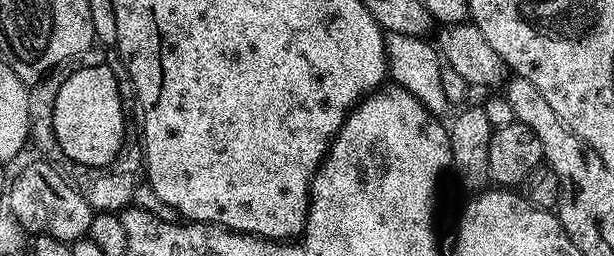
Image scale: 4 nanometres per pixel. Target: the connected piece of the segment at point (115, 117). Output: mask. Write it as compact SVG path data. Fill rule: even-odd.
M110 63L101 66L85 66L69 74L57 93L53 110L53 130L61 150L73 160L85 166L104 168L118 155L123 144L123 123L120 77L115 77Z

